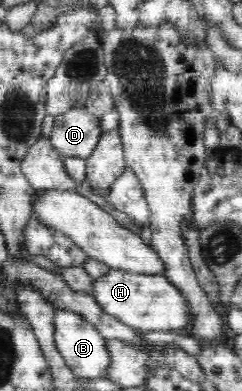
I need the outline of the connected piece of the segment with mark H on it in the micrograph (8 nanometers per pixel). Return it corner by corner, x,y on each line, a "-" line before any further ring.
112,269
94,282
94,300
108,315
136,330
180,330
191,325
191,311
184,295
164,274
135,274

